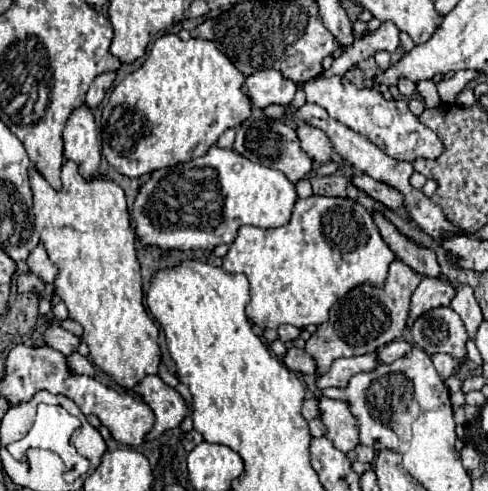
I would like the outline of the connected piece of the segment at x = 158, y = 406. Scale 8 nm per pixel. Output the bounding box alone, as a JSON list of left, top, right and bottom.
[129,376,189,442]

